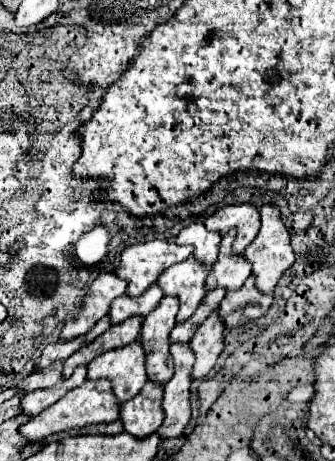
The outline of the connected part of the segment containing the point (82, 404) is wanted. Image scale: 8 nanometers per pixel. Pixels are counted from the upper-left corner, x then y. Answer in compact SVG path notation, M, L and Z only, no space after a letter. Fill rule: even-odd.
M86 380L82 386L70 390L64 398L60 398L56 404L46 408L42 414L30 418L22 426L20 434L24 438L28 438L28 442L40 442L44 438L48 438L50 434L58 434L58 432L64 432L64 430L84 428L84 426L90 426L90 424L110 424L118 418L118 410L120 410L120 406L114 400L116 398L112 394L108 380L98 380L98 382Z

